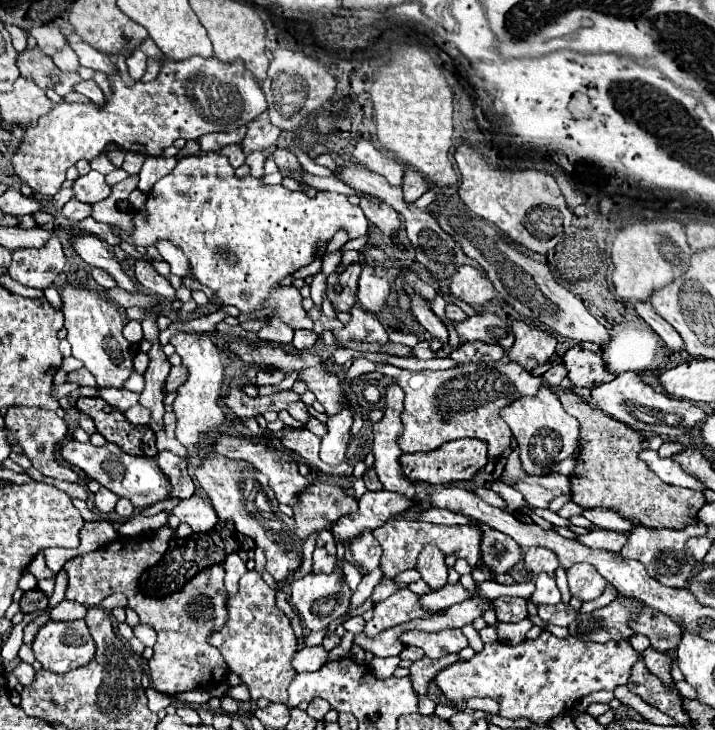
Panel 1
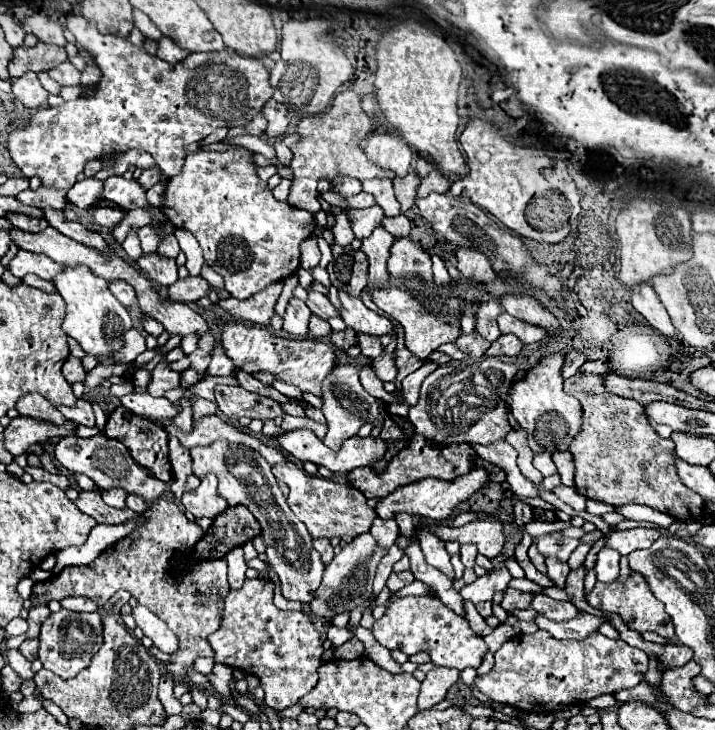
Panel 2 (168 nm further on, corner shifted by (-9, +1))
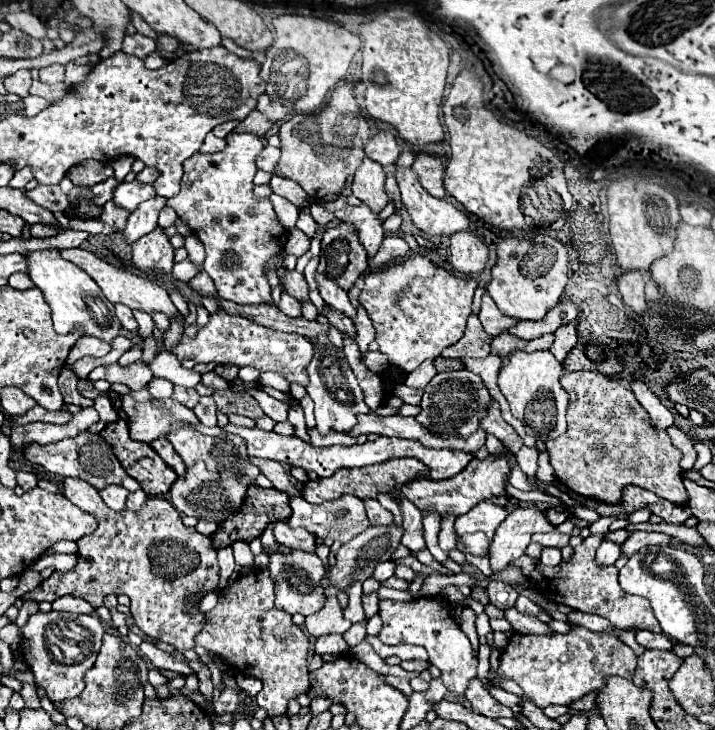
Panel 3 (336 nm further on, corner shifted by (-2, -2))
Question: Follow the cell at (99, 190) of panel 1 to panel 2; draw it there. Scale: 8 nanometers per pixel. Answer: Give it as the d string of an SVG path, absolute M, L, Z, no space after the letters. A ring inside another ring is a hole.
M113 175L113 177L103 181L101 199L107 199L123 209L137 209L137 207L143 207L147 203L145 189L135 179L127 181L119 175Z

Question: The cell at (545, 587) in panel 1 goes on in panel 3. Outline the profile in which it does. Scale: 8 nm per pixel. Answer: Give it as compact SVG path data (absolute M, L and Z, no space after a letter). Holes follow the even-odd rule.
M544 548L542 550L540 562L544 566L556 566L556 564L560 564L560 560L562 560L562 556L560 556L560 550L558 548Z

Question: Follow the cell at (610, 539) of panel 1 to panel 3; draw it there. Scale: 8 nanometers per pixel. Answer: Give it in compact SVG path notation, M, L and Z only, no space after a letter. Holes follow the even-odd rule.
M632 532L632 536L620 546L624 554L632 556L644 546L668 546L672 542L670 536L660 534L660 532Z

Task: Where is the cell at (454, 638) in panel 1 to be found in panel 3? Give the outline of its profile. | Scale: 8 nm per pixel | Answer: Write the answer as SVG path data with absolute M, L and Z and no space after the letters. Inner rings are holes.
M432 596L432 598L416 598L412 602L394 602L394 600L380 600L380 618L384 622L382 632L378 638L384 644L416 644L424 646L430 656L430 664L440 668L442 672L442 682L444 686L454 692L454 694L464 694L470 680L476 676L476 654L470 646L470 640L466 634L460 630L460 626L452 618L450 602L444 600L442 596Z

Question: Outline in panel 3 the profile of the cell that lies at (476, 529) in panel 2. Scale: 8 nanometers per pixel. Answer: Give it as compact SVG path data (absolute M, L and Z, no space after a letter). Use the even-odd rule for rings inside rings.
M482 500L472 510L456 518L456 534L464 536L464 534L474 534L474 532L484 532L488 540L492 540L494 530L506 518L506 514L508 512L502 506L490 500Z

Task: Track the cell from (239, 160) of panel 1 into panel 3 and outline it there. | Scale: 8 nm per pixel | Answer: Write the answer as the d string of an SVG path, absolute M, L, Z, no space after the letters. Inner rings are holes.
M272 176L270 186L272 186L274 194L284 196L284 198L290 200L292 204L296 204L298 208L302 208L302 206L310 206L310 204L312 204L312 200L308 198L308 194L306 194L306 192L304 192L296 182L292 182L292 180L288 180L288 178Z

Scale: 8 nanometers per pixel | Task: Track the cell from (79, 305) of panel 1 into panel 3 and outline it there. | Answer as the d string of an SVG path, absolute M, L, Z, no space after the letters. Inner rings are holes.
M58 250L28 252L26 262L28 262L30 280L44 294L52 310L54 330L58 334L66 334L66 332L72 332L74 328L82 328L86 336L94 336L104 342L112 342L118 336L120 324L118 324L118 318L114 316L114 304L110 304L102 296L102 290L98 288L98 284L82 268L64 260Z

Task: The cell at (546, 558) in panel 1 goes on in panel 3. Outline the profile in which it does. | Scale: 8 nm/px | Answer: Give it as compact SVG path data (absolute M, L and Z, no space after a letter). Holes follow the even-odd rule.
M552 530L552 532L546 532L546 534L534 534L532 536L534 542L542 544L542 546L554 546L554 548L564 548L570 540L570 534L562 534L558 530Z

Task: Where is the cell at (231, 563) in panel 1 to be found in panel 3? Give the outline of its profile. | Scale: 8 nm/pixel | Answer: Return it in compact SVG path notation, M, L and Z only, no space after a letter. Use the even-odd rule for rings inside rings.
M232 546L220 548L218 550L218 562L220 562L220 588L224 588L234 572L234 556L232 556Z

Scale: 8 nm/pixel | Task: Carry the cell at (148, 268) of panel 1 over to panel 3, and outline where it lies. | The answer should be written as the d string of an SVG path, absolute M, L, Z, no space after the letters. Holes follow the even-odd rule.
M158 226L150 234L142 236L132 244L134 250L134 266L140 270L162 270L170 272L174 264L174 248L170 244L170 238L164 234L164 230Z

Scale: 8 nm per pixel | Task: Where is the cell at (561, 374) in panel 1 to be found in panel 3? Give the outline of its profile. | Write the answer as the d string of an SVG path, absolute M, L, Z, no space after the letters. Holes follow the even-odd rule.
M572 320L568 324L562 324L562 328L558 328L554 334L556 334L556 340L550 348L550 352L562 362L564 356L570 352L570 348L574 348L574 344L578 342L578 336L576 336L576 326L578 326L578 320Z

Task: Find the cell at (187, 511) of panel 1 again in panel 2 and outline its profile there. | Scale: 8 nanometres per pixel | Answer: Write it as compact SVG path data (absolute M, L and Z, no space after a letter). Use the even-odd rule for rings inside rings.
M213 475L201 479L201 485L193 493L185 493L181 497L181 503L197 519L201 519L201 517L213 519L229 507L227 501L217 493L217 477L213 477Z

